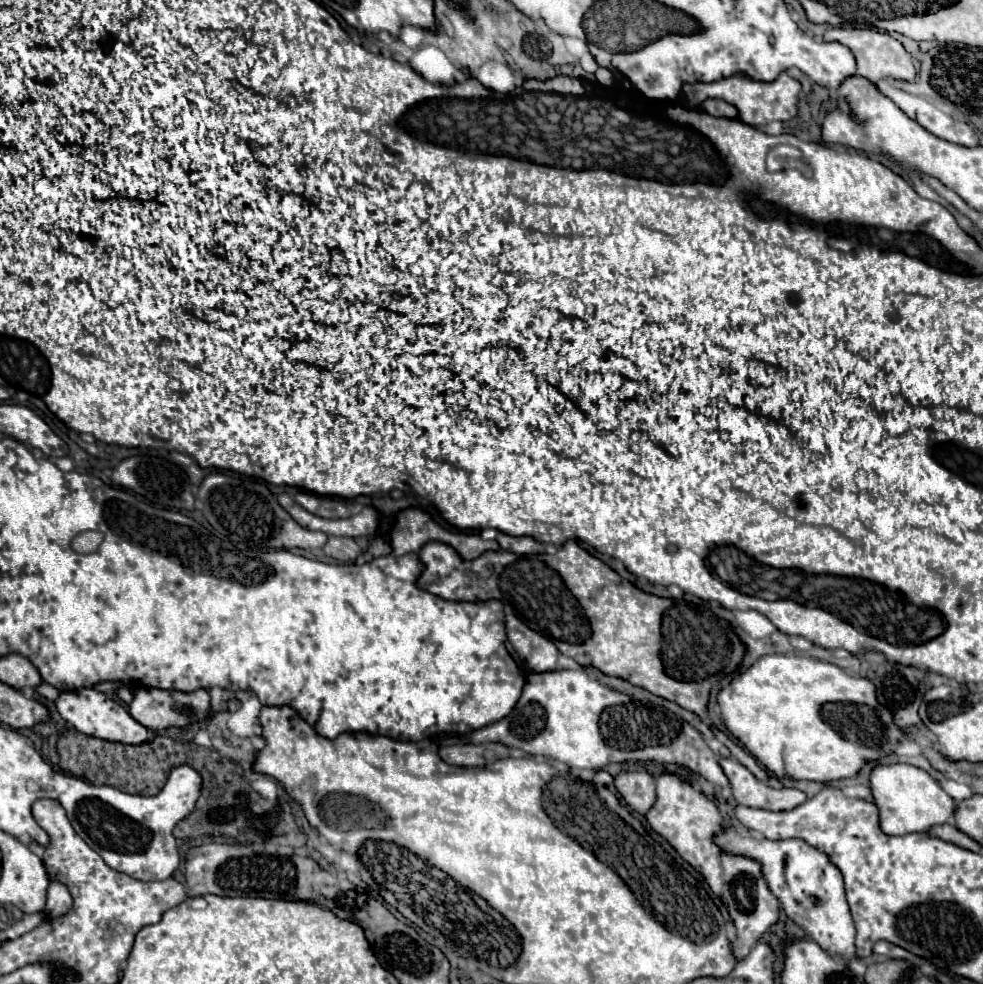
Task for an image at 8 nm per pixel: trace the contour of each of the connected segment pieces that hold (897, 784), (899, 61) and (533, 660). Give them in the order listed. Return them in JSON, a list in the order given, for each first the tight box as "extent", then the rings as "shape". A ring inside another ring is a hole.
[{"extent":[870,765,956,835],"shape":[[[878,765],[870,773],[870,789],[880,809],[880,823],[886,835],[926,833],[934,825],[950,821],[956,811],[954,799],[938,785],[934,777],[912,765]]]},{"extent":[824,27,916,83],"shape":[[[832,27],[832,29],[828,29],[824,33],[824,41],[838,41],[838,43],[846,45],[852,51],[852,55],[856,57],[856,63],[858,63],[856,75],[858,77],[866,77],[872,83],[876,83],[880,79],[914,81],[914,77],[916,77],[916,69],[912,65],[910,53],[906,53],[906,49],[902,47],[900,41],[896,41],[888,33],[880,33],[878,29],[842,29],[842,27]]]},{"extent":[506,615,558,671],"shape":[[[506,615],[506,633],[516,653],[526,661],[532,671],[552,671],[556,669],[558,649],[552,641],[528,629],[516,615]]]}]

